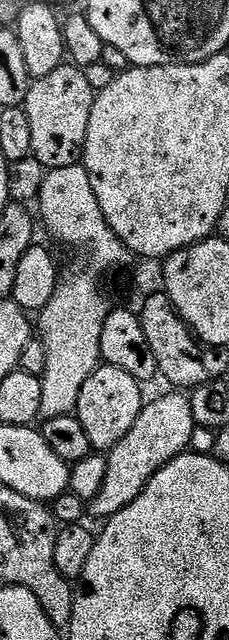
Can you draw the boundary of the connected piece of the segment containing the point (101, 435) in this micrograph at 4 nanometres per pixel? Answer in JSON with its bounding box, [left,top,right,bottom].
[75,363,143,453]

